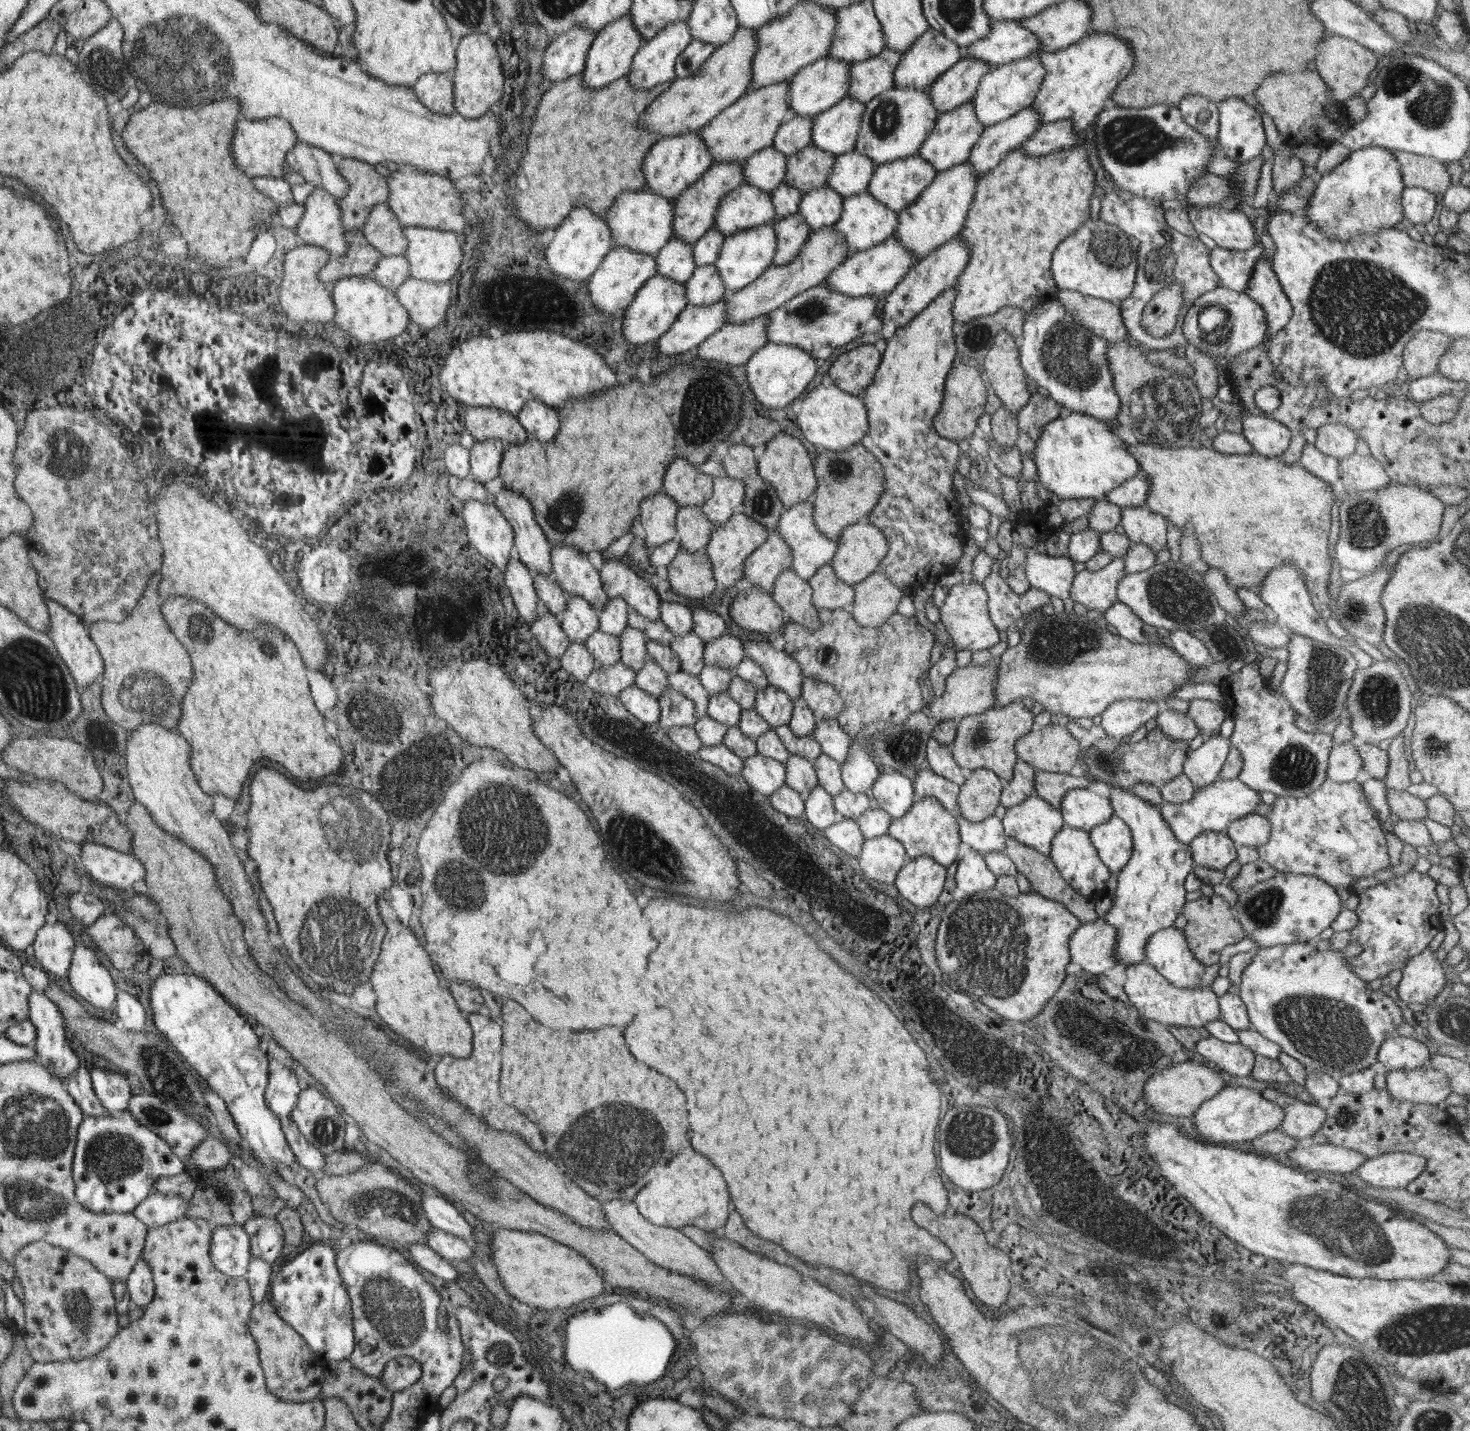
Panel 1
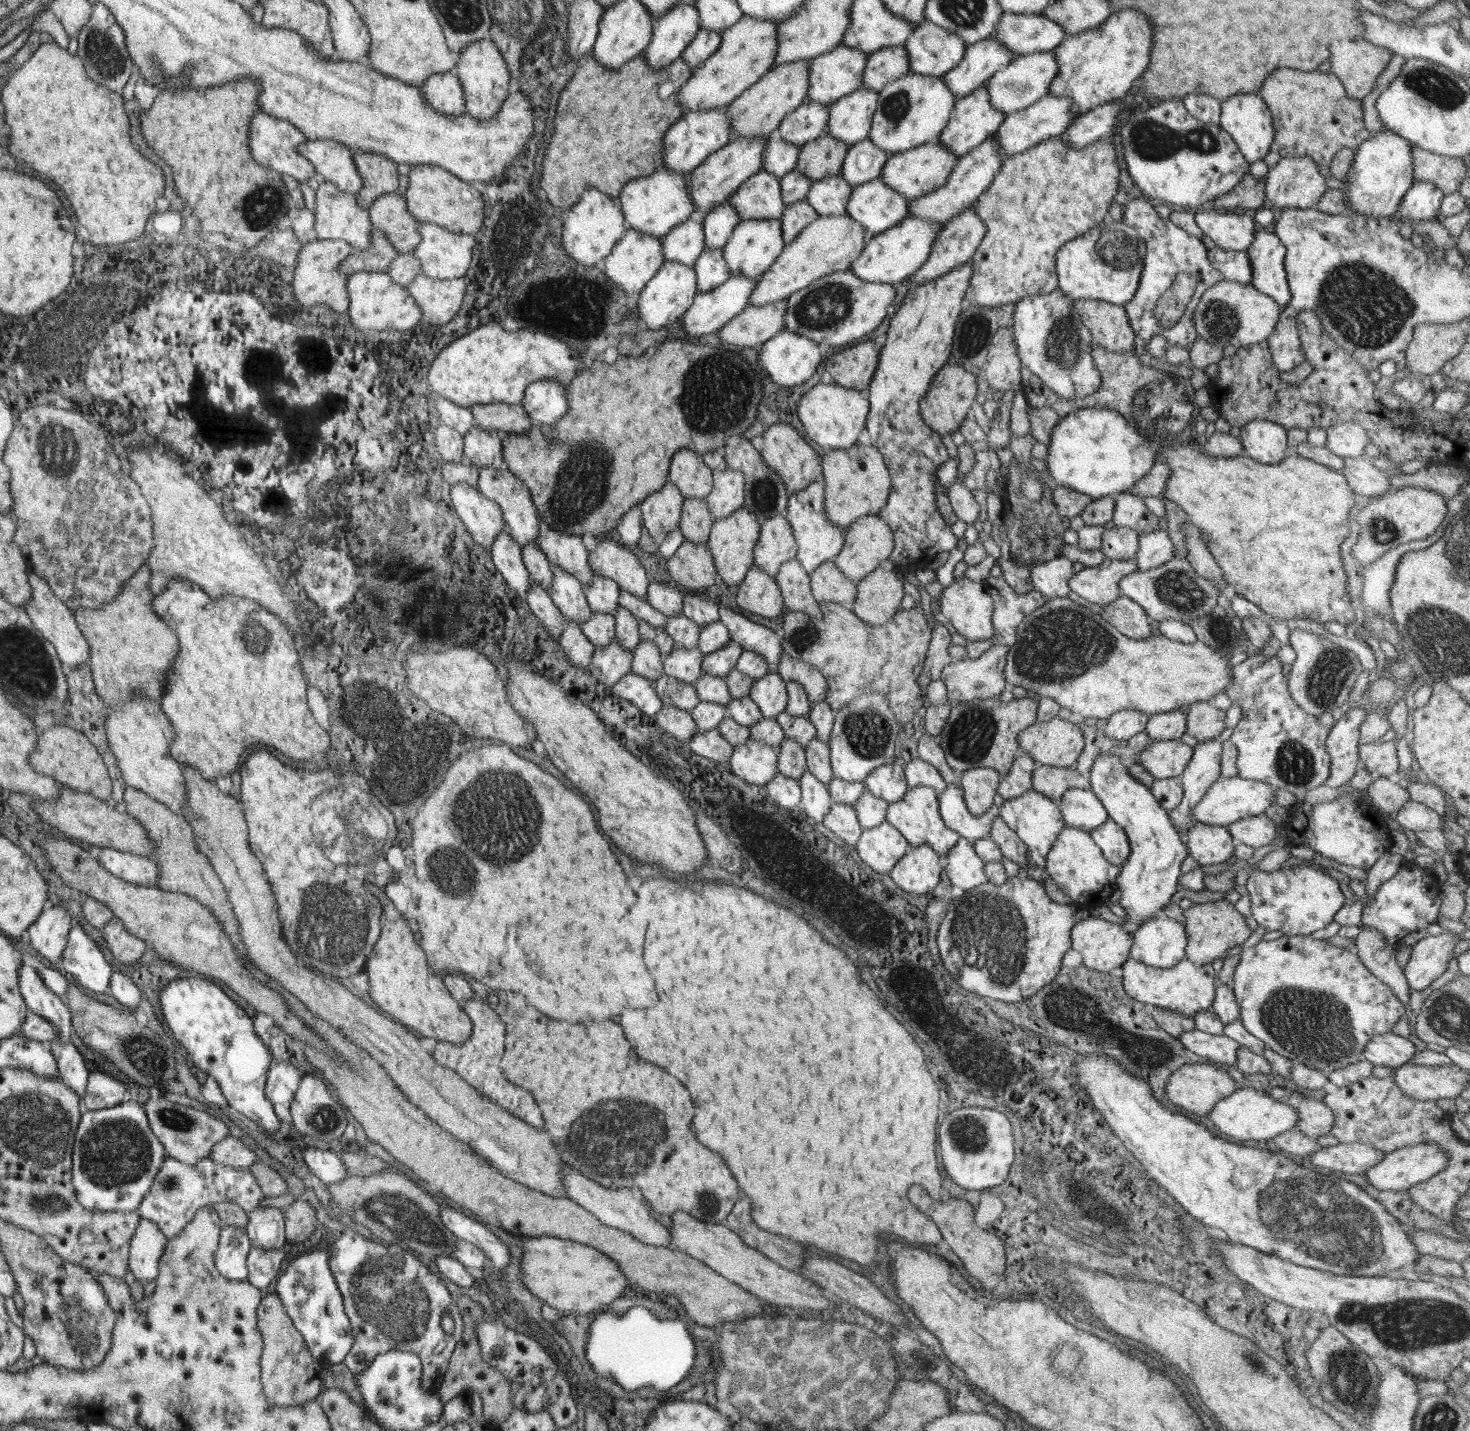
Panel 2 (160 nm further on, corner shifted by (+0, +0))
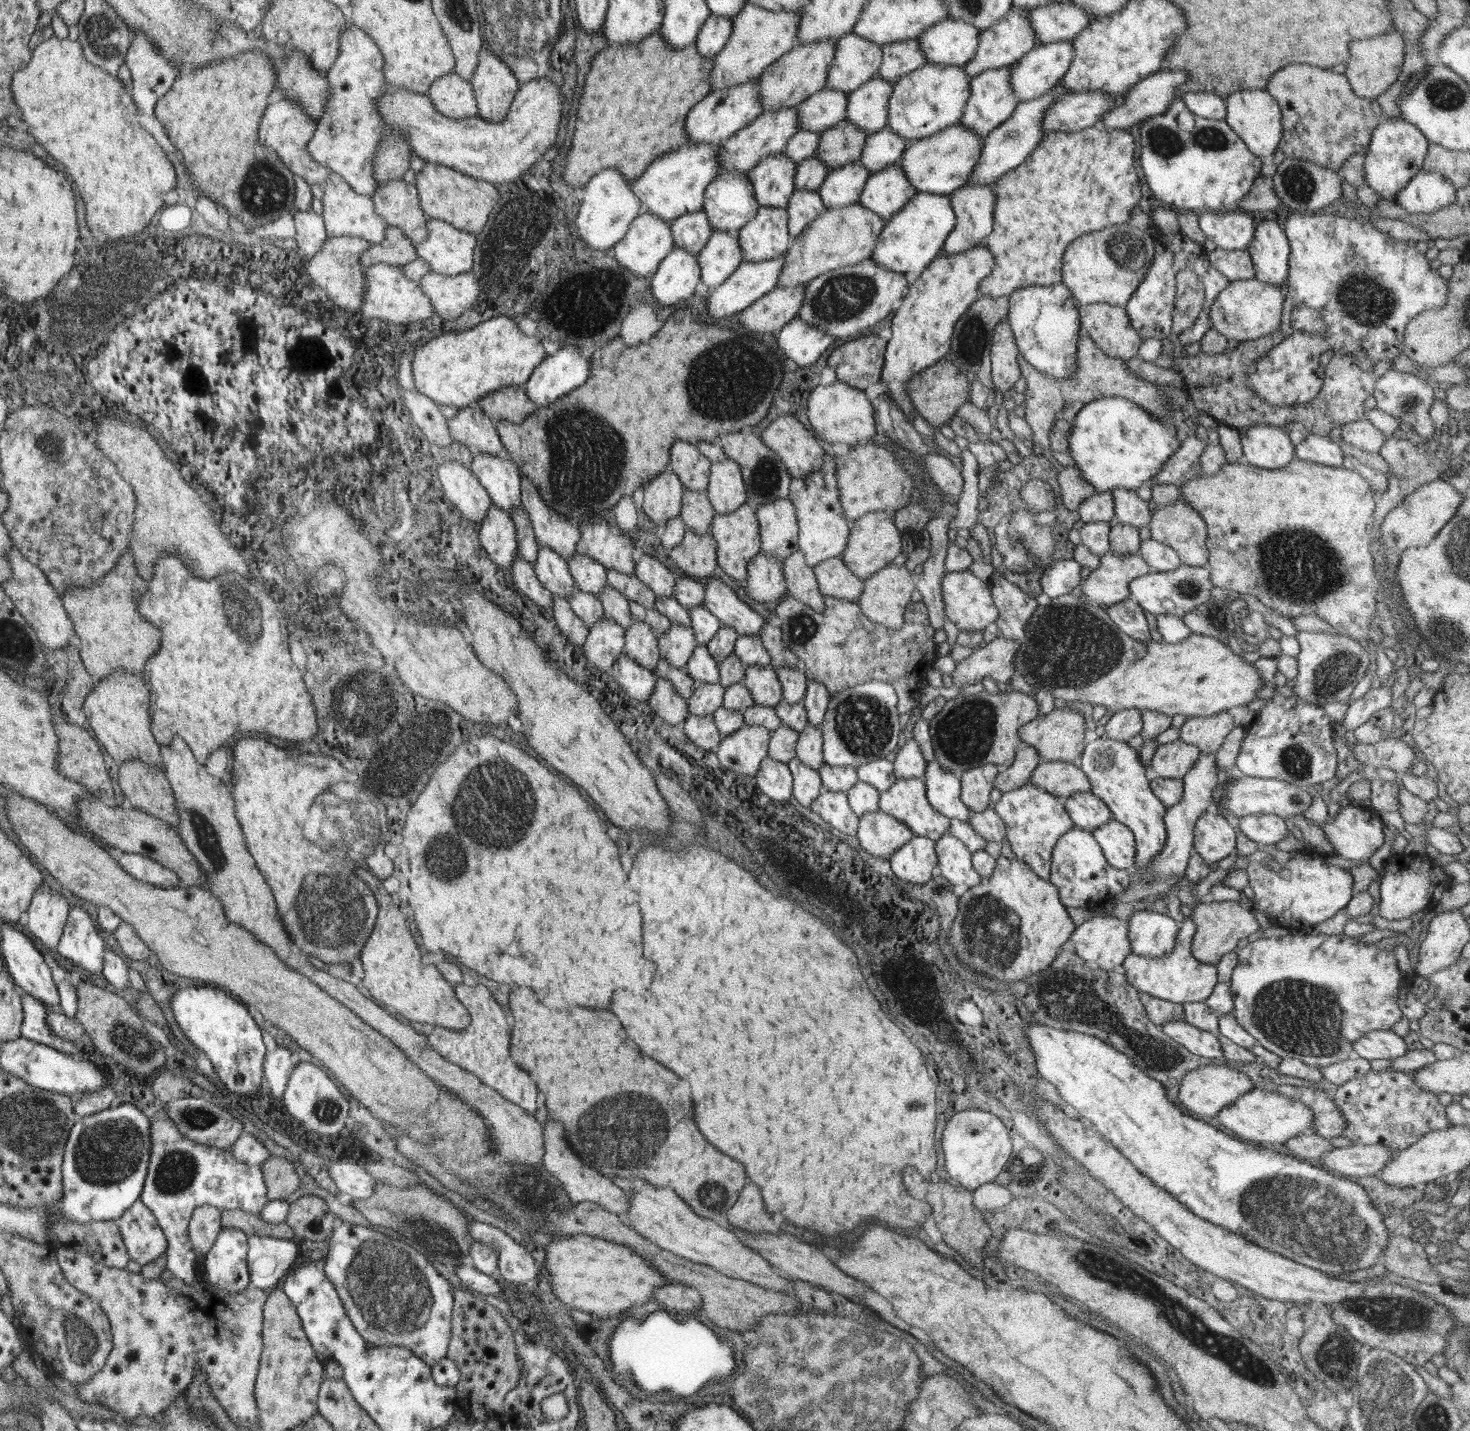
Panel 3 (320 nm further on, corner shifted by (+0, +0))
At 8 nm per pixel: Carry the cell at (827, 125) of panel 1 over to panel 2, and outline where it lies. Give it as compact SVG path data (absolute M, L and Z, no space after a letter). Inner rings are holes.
M862 87L839 98L829 106L826 130L850 147L868 138L878 97L878 92Z

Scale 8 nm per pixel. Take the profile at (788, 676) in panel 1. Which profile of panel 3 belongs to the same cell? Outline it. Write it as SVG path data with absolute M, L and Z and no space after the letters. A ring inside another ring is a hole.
M711 580L705 585L703 606L721 624L730 625L739 635L756 635L766 620L748 604L738 598L735 590L720 580Z

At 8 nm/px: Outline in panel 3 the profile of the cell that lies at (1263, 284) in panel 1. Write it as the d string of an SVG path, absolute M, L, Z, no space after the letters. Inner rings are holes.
M1268 215L1256 223L1253 235L1248 250L1254 263L1254 277L1285 290L1290 247L1284 229L1280 228L1274 216Z

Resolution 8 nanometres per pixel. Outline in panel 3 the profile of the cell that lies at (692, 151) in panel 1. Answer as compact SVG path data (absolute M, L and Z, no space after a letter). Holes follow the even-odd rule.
M760 77L756 80L750 80L742 86L716 90L716 92L709 93L699 104L696 104L695 109L688 114L686 123L684 123L684 132L689 136L690 144L722 144L726 139L739 133L746 125L751 125L757 117L760 117L763 102L758 94L758 83L760 83Z

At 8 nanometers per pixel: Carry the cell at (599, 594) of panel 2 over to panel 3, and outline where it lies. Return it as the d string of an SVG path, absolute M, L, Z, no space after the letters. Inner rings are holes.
M579 553L574 554L574 558L567 564L576 586L582 592L597 597L604 590L604 585L607 584L607 569L602 564Z

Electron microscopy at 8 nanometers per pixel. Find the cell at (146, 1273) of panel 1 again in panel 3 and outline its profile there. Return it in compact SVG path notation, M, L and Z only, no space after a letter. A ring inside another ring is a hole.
M141 1200L136 1201L117 1222L132 1260L141 1266L166 1253L167 1235L152 1210Z

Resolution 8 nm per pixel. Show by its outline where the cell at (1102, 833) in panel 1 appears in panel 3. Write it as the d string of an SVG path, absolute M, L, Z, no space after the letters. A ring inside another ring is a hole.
M1112 819L1091 833L1101 846L1106 860L1113 867L1130 871L1135 866L1135 836L1125 824Z

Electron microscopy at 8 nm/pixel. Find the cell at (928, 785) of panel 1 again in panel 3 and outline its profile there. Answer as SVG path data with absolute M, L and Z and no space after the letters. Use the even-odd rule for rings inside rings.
M916 739L902 741L896 750L893 767L897 778L922 778L927 761L923 757Z

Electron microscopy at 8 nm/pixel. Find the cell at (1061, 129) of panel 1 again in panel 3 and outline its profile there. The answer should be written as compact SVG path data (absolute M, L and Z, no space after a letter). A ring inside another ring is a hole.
M1184 69L1160 70L1158 73L1148 76L1148 79L1136 83L1120 99L1116 109L1104 114L1098 124L1102 124L1106 130L1128 129L1137 123L1146 121L1148 118L1162 115L1168 111L1168 106L1175 102L1176 99L1181 98L1180 95L1176 94L1176 91L1186 81L1188 81L1188 74L1184 72Z

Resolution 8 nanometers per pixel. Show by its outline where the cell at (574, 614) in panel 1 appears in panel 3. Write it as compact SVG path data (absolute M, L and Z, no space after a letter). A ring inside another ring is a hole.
M540 547L533 569L538 580L553 596L568 600L574 594L576 584L568 569L567 560L554 550Z

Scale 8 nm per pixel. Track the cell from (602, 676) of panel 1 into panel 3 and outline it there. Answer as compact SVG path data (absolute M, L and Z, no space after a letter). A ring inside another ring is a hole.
M602 617L590 628L585 643L584 654L592 666L602 672L610 672L614 661L624 653L625 628L610 617Z

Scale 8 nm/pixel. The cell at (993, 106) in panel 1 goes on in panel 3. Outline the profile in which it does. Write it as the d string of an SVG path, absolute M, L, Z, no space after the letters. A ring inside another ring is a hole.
M1072 41L1036 45L1012 66L1010 86L1019 103L1042 98L1066 75L1074 57Z

